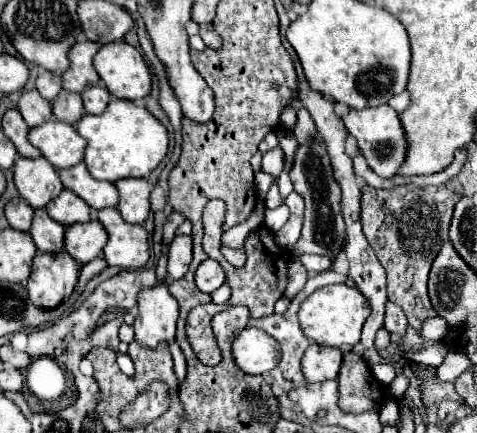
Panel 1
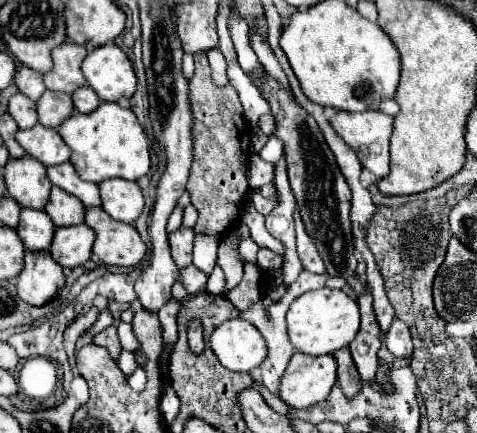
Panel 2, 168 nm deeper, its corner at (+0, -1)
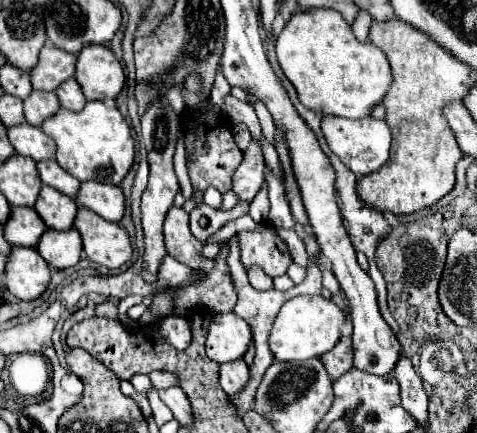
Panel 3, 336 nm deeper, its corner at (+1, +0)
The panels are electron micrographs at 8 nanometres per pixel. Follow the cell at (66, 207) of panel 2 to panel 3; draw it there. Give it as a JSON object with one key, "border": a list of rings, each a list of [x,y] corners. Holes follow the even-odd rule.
{"border":[[[42,186],[34,208],[40,214],[40,218],[46,222],[46,226],[54,230],[70,230],[74,224],[74,216],[78,212],[74,198],[50,186]]]}

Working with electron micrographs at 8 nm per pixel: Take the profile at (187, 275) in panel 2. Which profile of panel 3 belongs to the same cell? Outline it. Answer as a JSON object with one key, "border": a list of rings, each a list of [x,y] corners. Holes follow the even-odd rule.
{"border":[[[166,256],[166,260],[162,262],[162,268],[160,268],[160,274],[158,274],[158,286],[176,288],[176,286],[182,286],[184,282],[188,282],[190,276],[192,276],[190,266],[180,264],[172,256]]]}

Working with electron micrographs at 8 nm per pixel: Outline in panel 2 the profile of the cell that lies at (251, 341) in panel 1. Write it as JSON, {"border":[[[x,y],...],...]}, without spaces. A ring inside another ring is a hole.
{"border":[[[241,317],[225,321],[211,333],[211,349],[229,371],[253,373],[267,357],[265,339]]]}

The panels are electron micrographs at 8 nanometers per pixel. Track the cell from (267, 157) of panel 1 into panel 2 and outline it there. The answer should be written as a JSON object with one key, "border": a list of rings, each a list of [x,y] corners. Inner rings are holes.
{"border":[[[251,155],[249,157],[249,167],[247,167],[247,181],[249,187],[263,187],[267,183],[273,183],[273,165],[265,163],[259,155]]]}

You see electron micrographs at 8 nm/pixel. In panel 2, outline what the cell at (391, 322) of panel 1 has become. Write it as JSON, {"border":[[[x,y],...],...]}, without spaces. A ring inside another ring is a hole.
{"border":[[[397,317],[393,319],[391,329],[385,333],[385,343],[387,343],[387,349],[395,357],[399,357],[399,359],[411,359],[411,355],[413,355],[411,333],[409,333],[407,325],[403,325],[403,321],[399,321]]]}

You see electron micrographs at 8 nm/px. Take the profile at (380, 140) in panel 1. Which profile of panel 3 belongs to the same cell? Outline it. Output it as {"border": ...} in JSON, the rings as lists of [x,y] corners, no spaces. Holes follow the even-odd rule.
{"border":[[[324,116],[322,118],[322,132],[328,140],[330,150],[358,176],[366,176],[370,172],[376,172],[382,168],[390,158],[390,128],[386,120],[376,120],[372,116],[368,118],[338,118],[338,116]]]}

